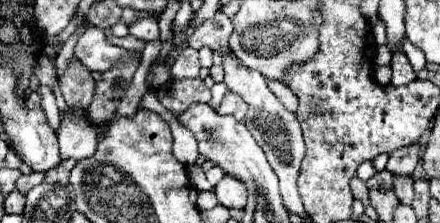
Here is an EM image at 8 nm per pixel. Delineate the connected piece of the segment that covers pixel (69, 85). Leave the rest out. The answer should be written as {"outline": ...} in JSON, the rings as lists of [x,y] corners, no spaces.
{"outline":[[[76,59],[70,61],[64,77],[60,77],[60,91],[66,99],[66,105],[74,111],[86,111],[94,99],[96,81],[92,71],[78,63]]]}

